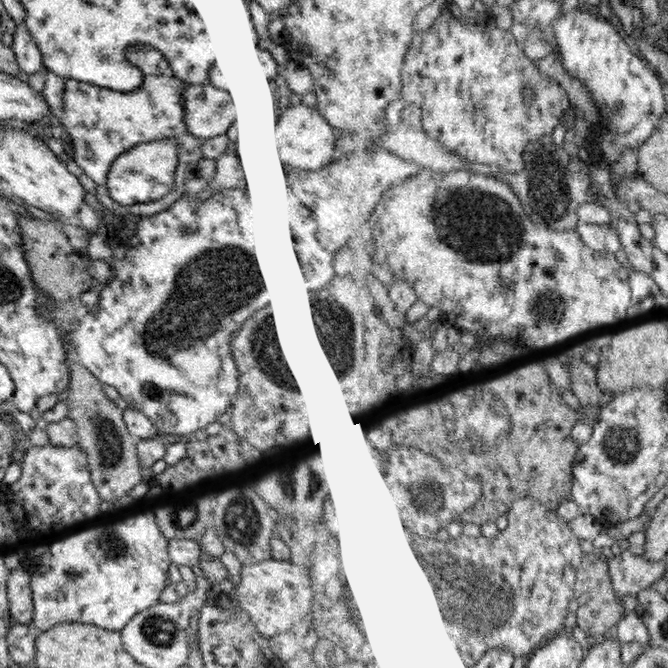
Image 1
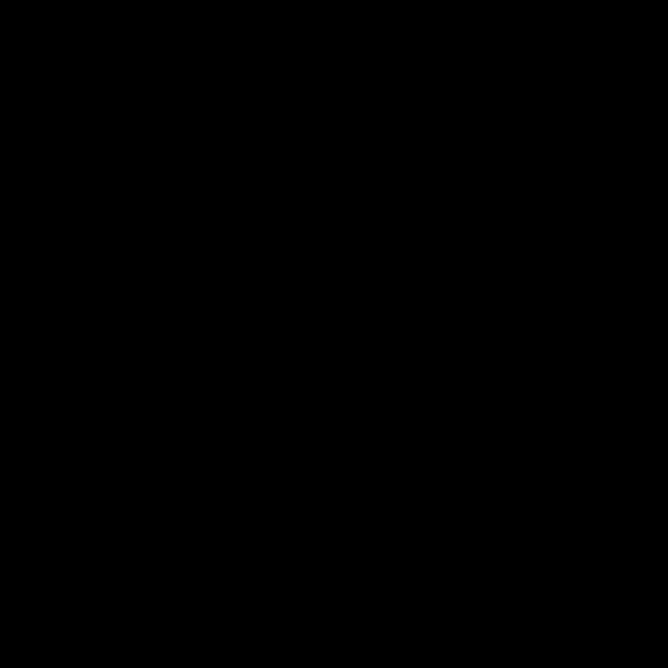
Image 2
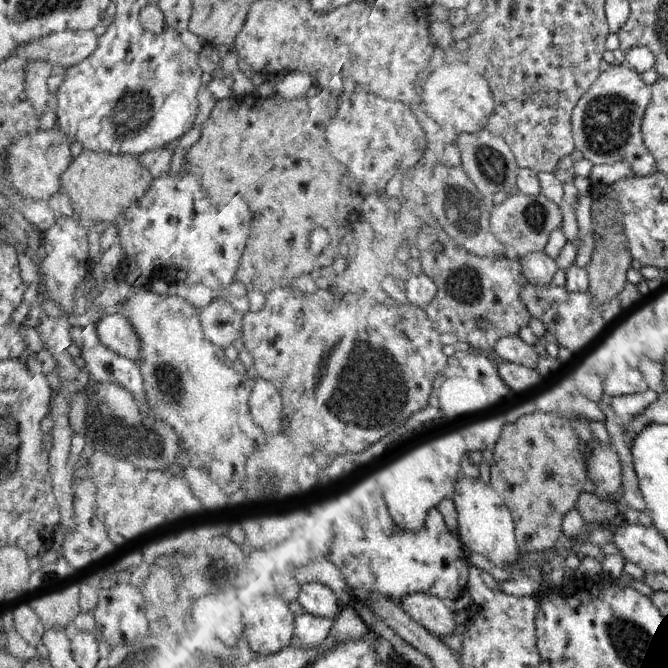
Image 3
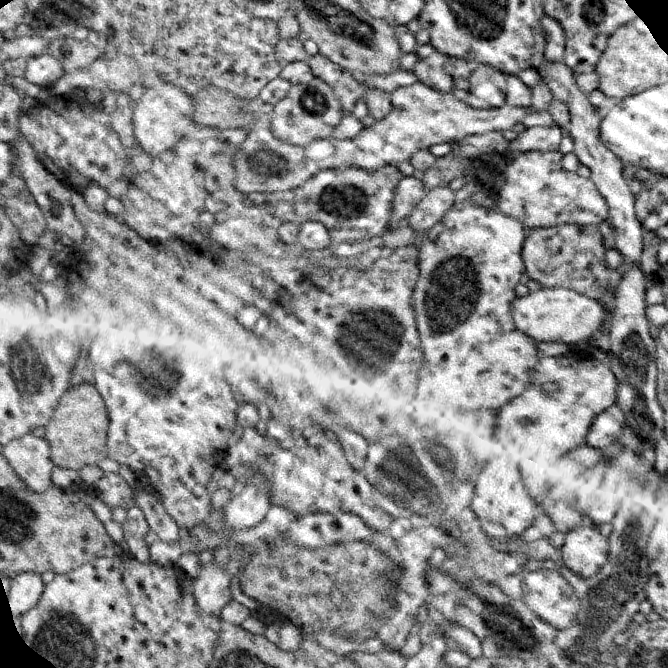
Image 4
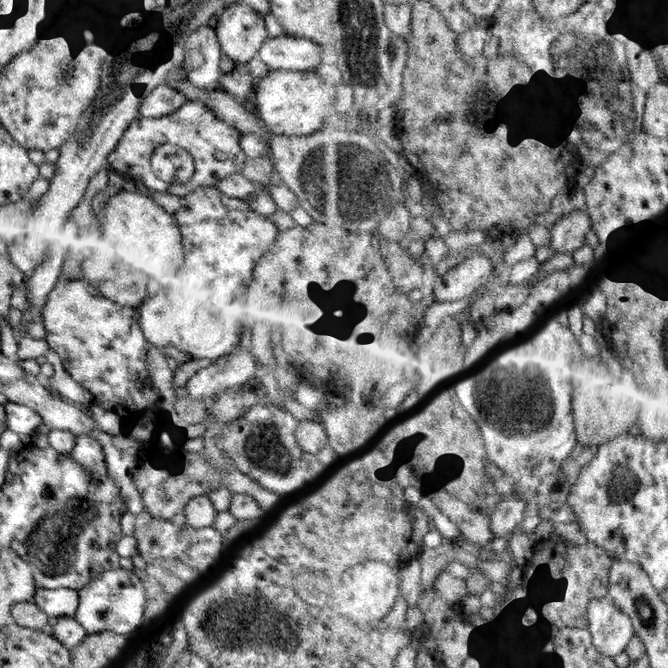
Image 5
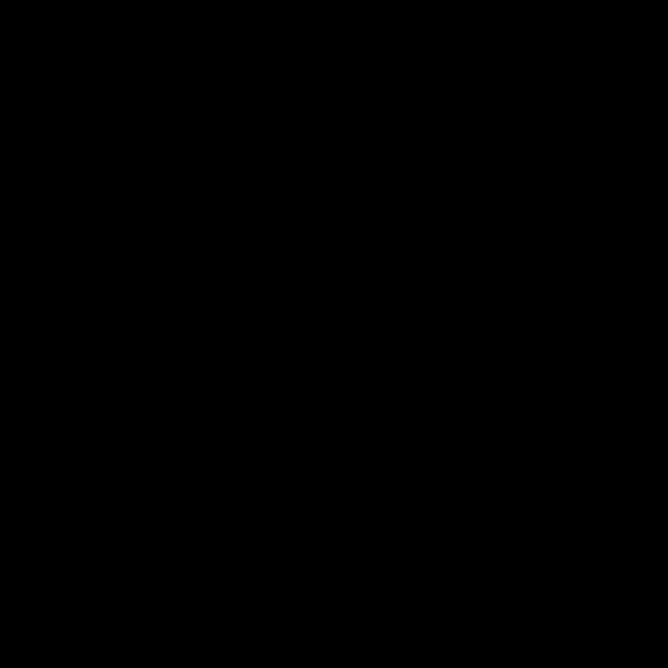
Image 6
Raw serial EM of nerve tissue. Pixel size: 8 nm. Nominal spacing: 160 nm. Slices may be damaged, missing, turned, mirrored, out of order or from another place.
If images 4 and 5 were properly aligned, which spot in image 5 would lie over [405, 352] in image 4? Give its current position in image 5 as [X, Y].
[275, 280]

